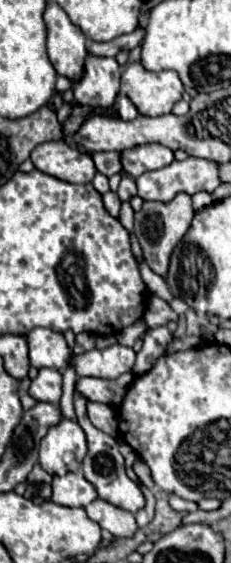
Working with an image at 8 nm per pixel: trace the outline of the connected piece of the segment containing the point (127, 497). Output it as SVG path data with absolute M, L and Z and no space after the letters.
M74 393L74 409L76 409L76 419L78 419L78 425L84 429L86 433L86 439L88 439L88 453L82 461L82 473L86 477L86 481L90 481L94 485L94 489L98 491L98 497L120 507L120 509L126 509L126 511L132 511L136 513L142 505L144 505L144 495L140 491L140 487L126 475L126 467L124 467L124 457L120 455L118 451L118 443L114 437L102 433L100 429L96 429L90 421L88 421L88 415L86 415L86 399L78 393Z

